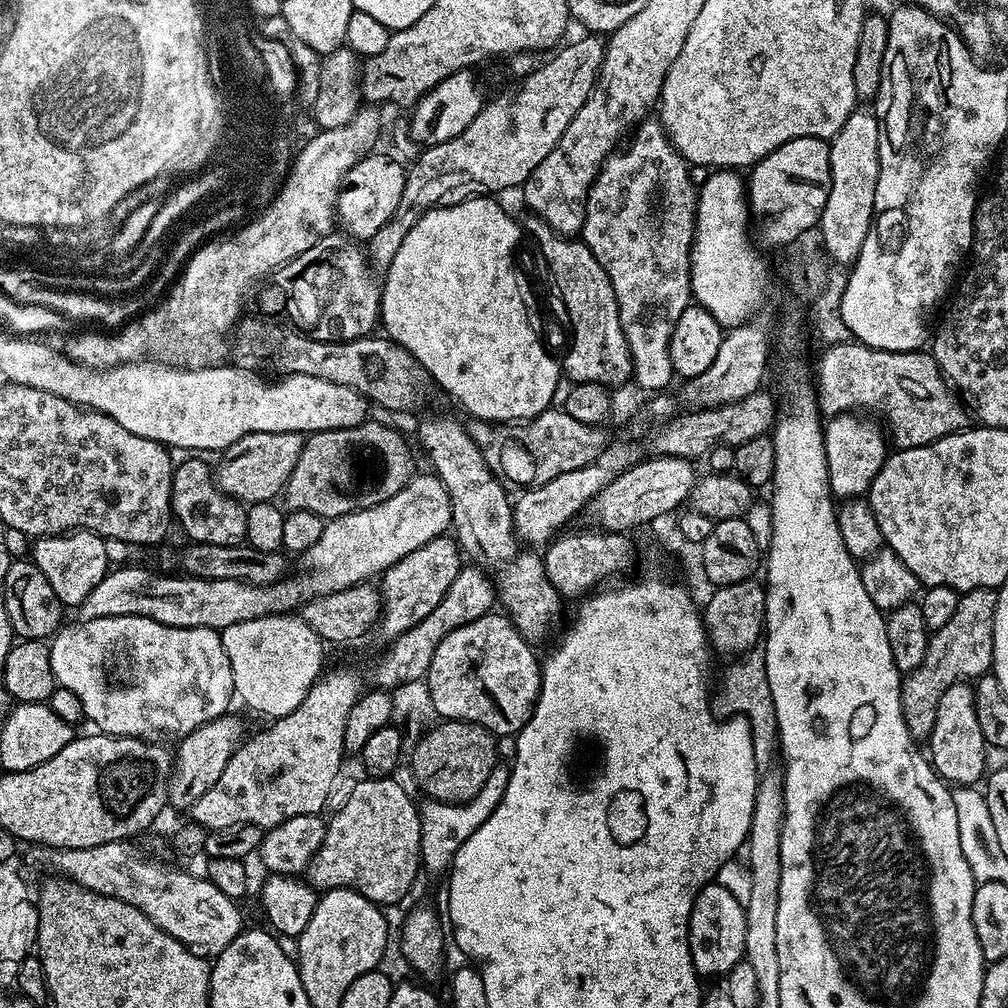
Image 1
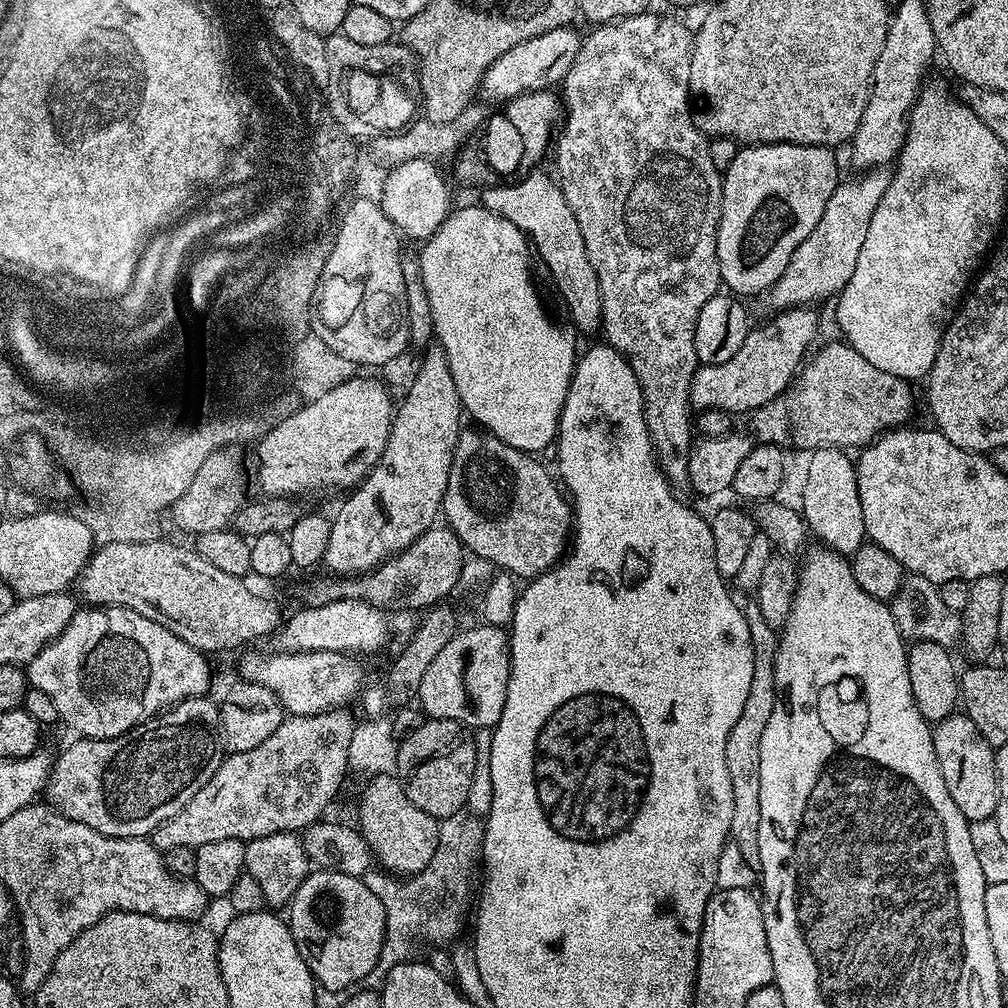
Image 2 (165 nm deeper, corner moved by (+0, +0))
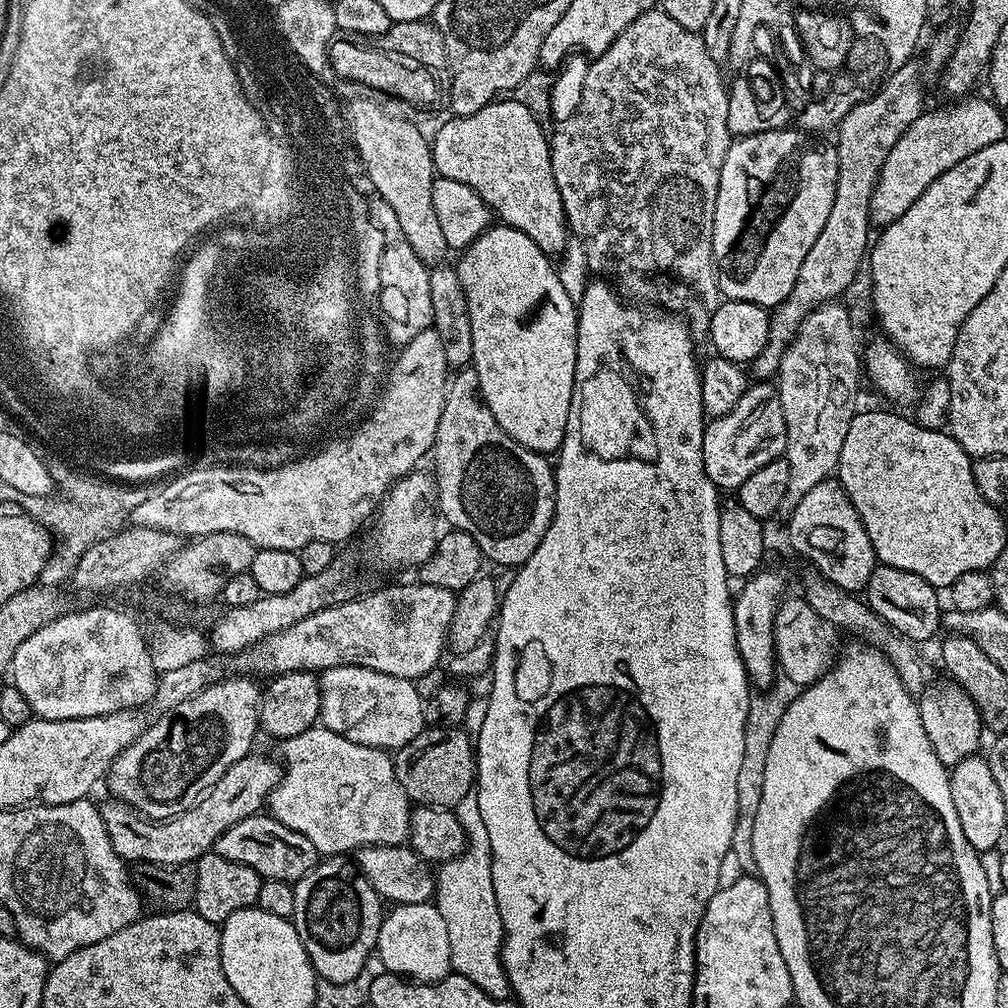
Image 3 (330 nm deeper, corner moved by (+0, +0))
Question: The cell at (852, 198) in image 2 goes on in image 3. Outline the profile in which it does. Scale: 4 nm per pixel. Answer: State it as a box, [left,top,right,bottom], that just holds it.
[868,95,1005,226]

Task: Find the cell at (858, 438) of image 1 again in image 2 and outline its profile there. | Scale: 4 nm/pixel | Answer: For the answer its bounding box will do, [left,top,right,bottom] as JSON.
[800,448,866,557]

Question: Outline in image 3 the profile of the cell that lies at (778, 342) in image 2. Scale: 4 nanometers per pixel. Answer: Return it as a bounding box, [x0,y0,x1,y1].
[750,62,926,378]

